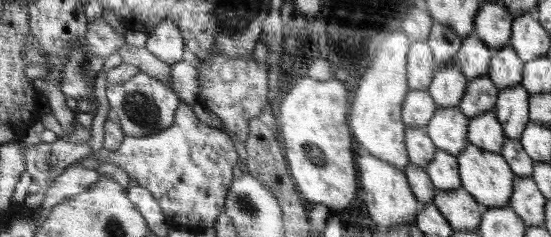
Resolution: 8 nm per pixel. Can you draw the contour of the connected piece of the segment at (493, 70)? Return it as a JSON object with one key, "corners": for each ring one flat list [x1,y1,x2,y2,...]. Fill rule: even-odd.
{"corners":[[508,46,497,52,493,51,493,56,489,64,487,76,494,83,496,88,510,88,520,85,523,77,524,61,518,57,514,48]]}

